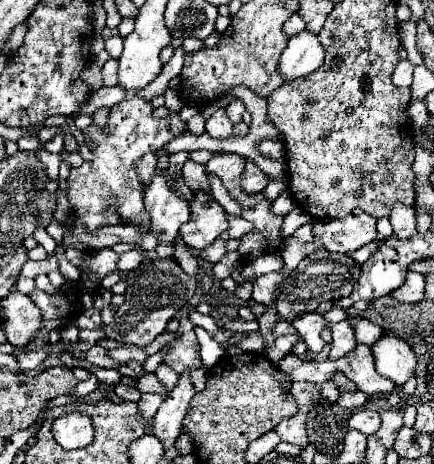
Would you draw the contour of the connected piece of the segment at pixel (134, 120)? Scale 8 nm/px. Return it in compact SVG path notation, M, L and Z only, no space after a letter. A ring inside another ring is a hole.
M132 97L112 107L108 129L90 125L86 135L94 141L92 161L86 161L78 169L70 169L68 177L68 201L74 207L76 217L82 219L88 231L96 231L102 225L148 225L148 211L142 205L144 185L134 171L134 161L144 153L162 149L172 137L186 133L186 123L178 115L158 119L152 115L152 103L142 97Z

